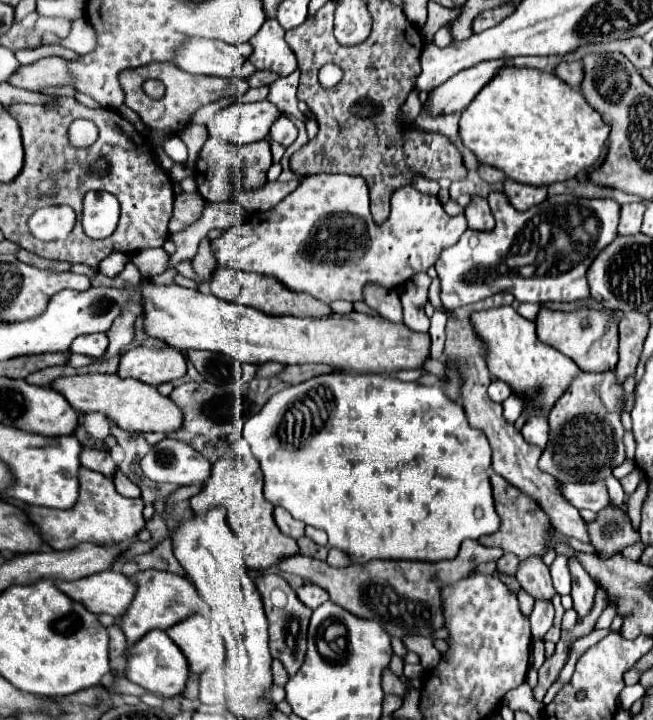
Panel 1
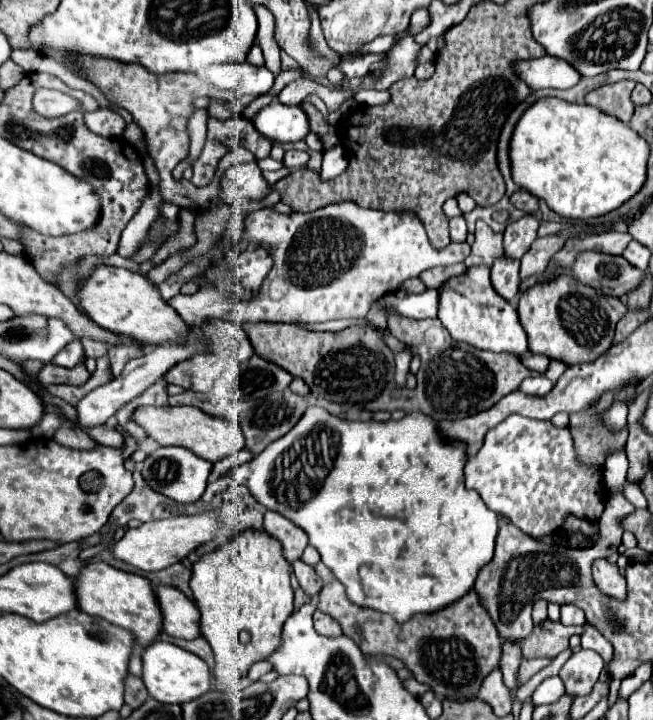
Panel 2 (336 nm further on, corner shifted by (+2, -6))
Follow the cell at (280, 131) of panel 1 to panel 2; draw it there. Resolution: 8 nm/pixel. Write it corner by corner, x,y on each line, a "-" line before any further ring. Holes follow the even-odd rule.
287,150
285,156
283,156
283,164
287,168
303,168
309,160
309,154
307,152
301,152
301,150

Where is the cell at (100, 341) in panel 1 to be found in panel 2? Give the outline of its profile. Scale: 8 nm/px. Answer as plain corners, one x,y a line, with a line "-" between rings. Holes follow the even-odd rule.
73,340
55,356
53,362
59,364
59,366
65,366
65,368
73,368
73,366
77,366
81,362
83,356
85,356
83,344
79,340

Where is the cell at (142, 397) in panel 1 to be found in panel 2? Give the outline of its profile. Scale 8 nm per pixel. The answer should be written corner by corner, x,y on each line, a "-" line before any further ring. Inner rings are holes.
141,406
133,412
133,422
139,424
159,446
183,446
209,462
217,462
229,454
235,454
245,444
237,422
225,422
221,418
207,416
195,406

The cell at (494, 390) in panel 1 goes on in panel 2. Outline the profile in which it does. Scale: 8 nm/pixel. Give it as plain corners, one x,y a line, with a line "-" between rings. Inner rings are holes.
535,376
535,378
525,378
525,382
521,382
521,386
519,386
517,390
519,390
519,392
525,392
525,394
543,396
543,394
547,394
551,388
553,388
553,384
551,384
545,376

